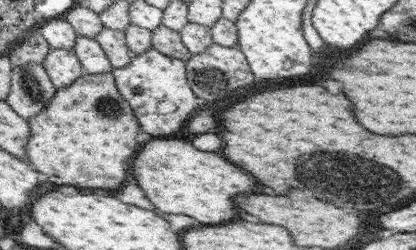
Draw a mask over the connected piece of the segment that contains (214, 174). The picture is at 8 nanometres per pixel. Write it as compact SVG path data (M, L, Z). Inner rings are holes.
M180 137L153 138L140 146L133 158L133 175L153 207L163 213L189 215L201 223L217 225L235 219L233 197L255 193L257 181L217 153L195 149Z

